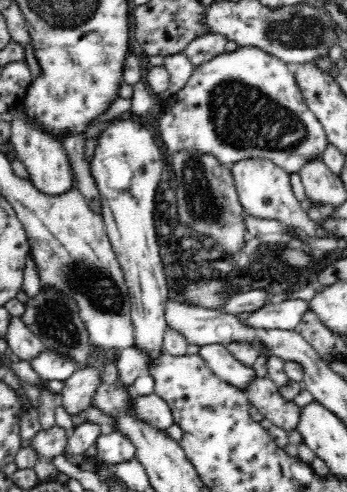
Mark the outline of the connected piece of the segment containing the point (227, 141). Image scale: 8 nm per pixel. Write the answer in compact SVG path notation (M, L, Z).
M250 44L225 51L205 63L194 68L188 84L175 94L178 108L166 110L158 118L160 138L168 152L195 150L211 154L220 164L228 166L248 158L268 159L290 174L299 172L309 160L322 159L322 153L329 146L327 134L305 103L296 76L290 72L287 62Z

